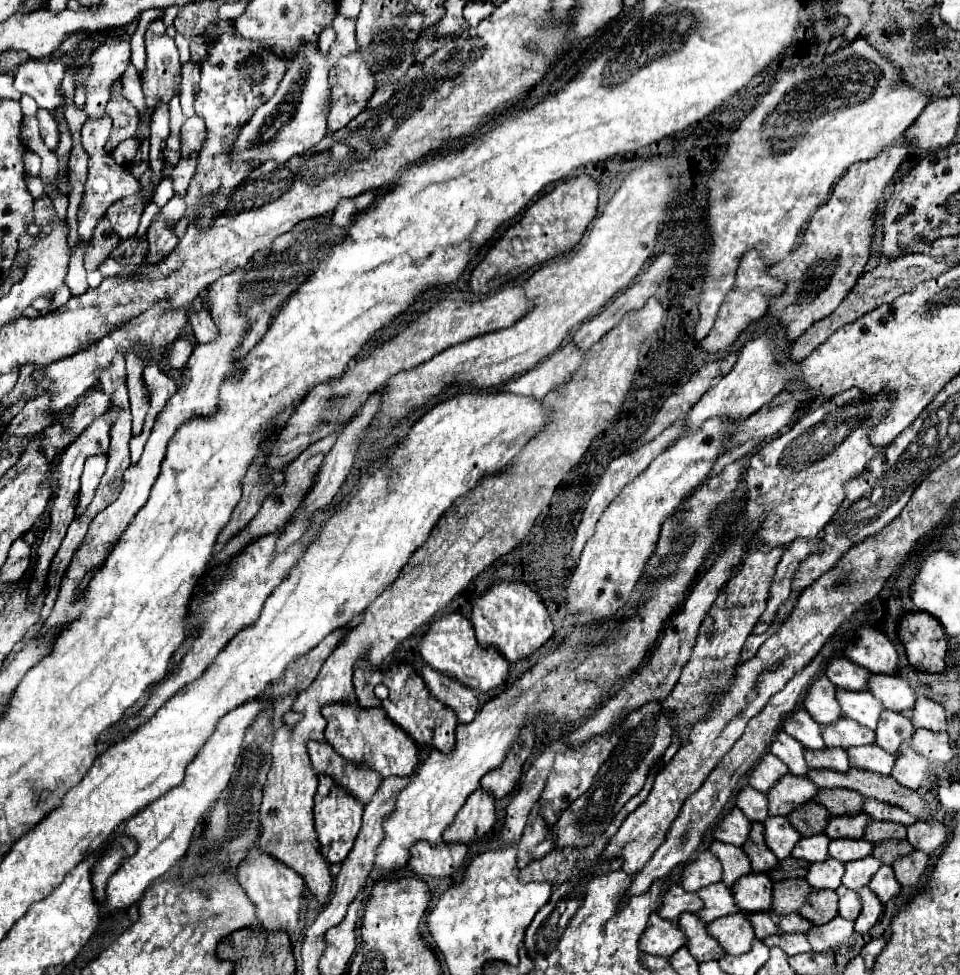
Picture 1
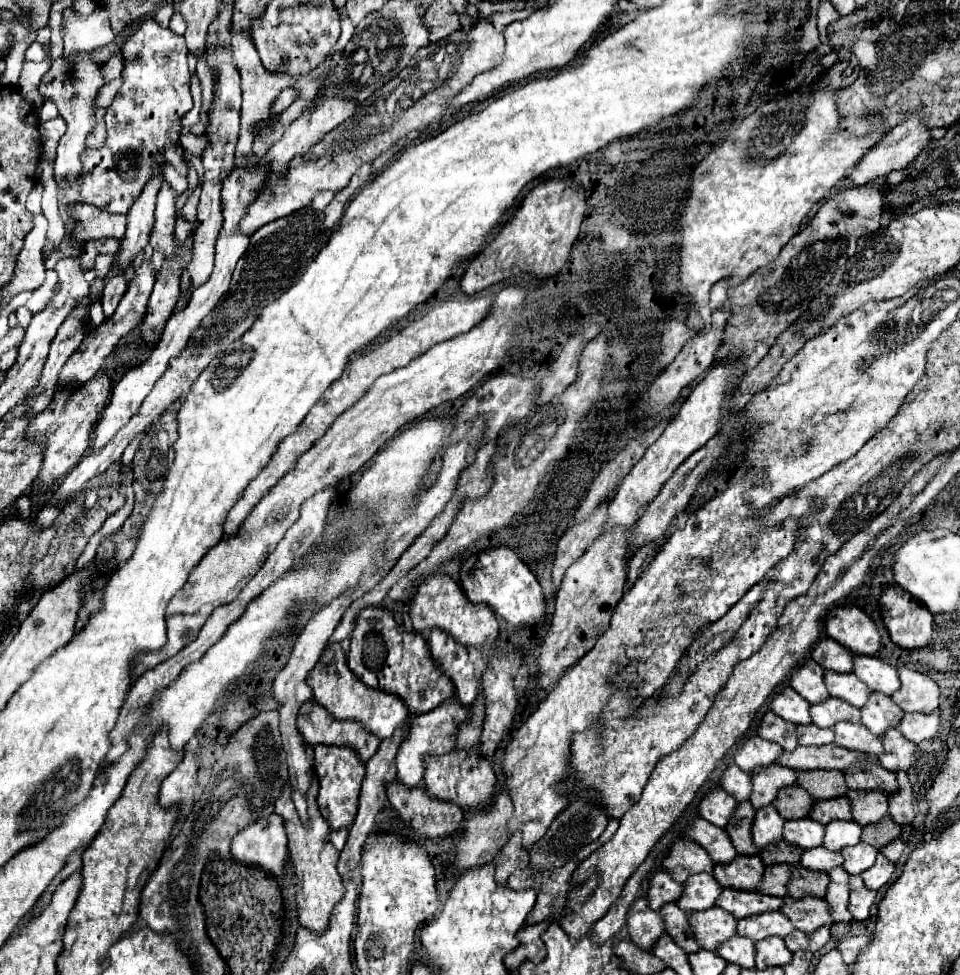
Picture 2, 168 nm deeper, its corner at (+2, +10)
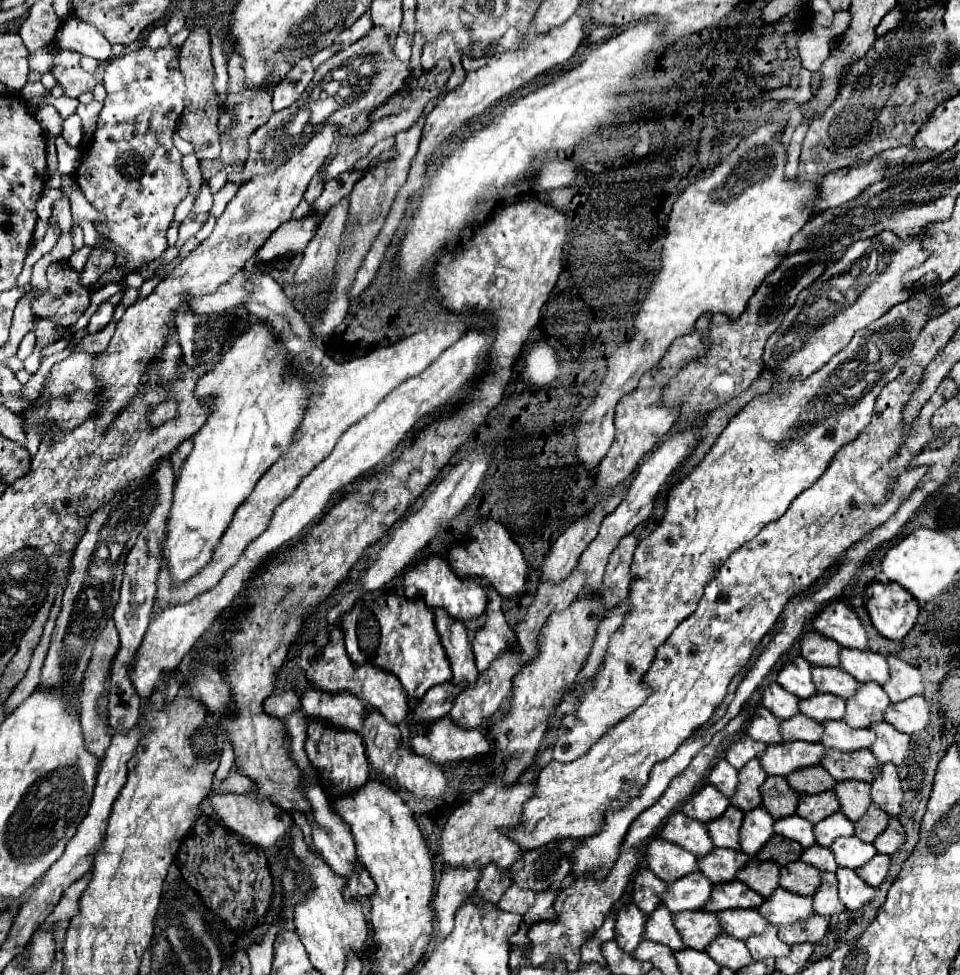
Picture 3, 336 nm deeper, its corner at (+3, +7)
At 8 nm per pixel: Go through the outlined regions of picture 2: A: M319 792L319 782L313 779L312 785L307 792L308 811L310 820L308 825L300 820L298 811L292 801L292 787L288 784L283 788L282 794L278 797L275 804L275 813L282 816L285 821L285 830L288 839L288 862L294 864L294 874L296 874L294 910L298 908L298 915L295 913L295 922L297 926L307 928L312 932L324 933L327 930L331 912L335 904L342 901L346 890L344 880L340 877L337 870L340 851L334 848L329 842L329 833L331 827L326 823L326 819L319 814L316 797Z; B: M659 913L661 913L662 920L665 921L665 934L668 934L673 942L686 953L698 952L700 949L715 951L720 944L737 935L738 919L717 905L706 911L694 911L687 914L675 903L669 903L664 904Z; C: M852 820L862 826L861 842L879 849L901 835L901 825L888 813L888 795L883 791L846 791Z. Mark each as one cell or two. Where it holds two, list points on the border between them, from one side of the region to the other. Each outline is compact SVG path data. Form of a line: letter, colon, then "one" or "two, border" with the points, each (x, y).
A: one
B: two, border (688, 914), (688, 925), (693, 933), (693, 937), (701, 948)
C: two, border (888, 815), (875, 822), (862, 827)

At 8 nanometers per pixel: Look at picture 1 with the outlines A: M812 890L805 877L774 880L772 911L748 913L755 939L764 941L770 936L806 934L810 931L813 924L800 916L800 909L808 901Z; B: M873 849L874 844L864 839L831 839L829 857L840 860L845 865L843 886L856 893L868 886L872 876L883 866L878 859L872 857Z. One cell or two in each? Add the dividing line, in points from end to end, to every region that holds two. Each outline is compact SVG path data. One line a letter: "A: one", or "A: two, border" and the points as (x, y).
A: two, border (772, 912), (782, 915), (799, 913)
B: two, border (871, 855), (854, 859), (844, 864)

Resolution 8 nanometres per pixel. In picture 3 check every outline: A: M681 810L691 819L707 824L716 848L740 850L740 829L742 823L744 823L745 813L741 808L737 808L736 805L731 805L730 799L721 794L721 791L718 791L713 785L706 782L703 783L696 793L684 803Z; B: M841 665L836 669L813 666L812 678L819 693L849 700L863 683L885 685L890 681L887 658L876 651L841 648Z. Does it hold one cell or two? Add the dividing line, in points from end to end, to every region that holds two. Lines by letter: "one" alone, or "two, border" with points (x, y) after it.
A: two, border (730, 804), (719, 818), (706, 823)
B: two, border (839, 666), (850, 674), (860, 683)

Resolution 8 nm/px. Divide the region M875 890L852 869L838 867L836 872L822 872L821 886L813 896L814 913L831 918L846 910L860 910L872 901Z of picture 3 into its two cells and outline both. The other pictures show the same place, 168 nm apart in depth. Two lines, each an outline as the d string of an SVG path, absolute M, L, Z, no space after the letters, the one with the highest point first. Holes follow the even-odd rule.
M838 867L836 870L838 897L848 911L865 908L872 901L876 888L870 887L852 869Z
M822 872L821 886L813 896L814 913L822 917L831 918L846 911L845 905L838 897L838 882L836 872Z

